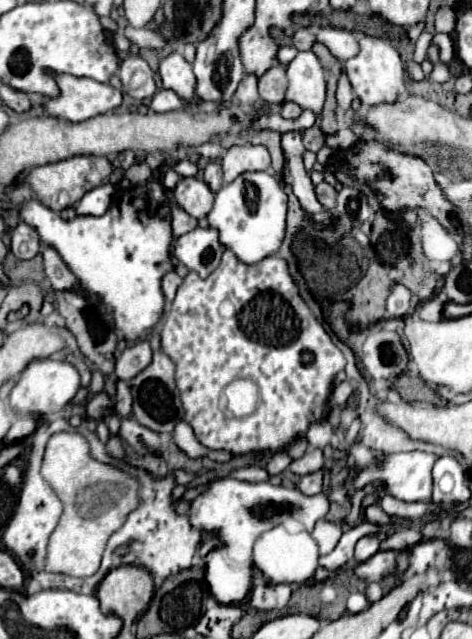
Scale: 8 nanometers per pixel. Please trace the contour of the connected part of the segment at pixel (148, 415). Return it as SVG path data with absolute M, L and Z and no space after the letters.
M156 352L150 366L146 366L138 376L130 380L132 396L134 396L134 406L132 406L132 416L146 428L158 432L158 434L172 434L176 424L184 418L184 408L180 402L180 394L174 382L174 362L164 354Z

